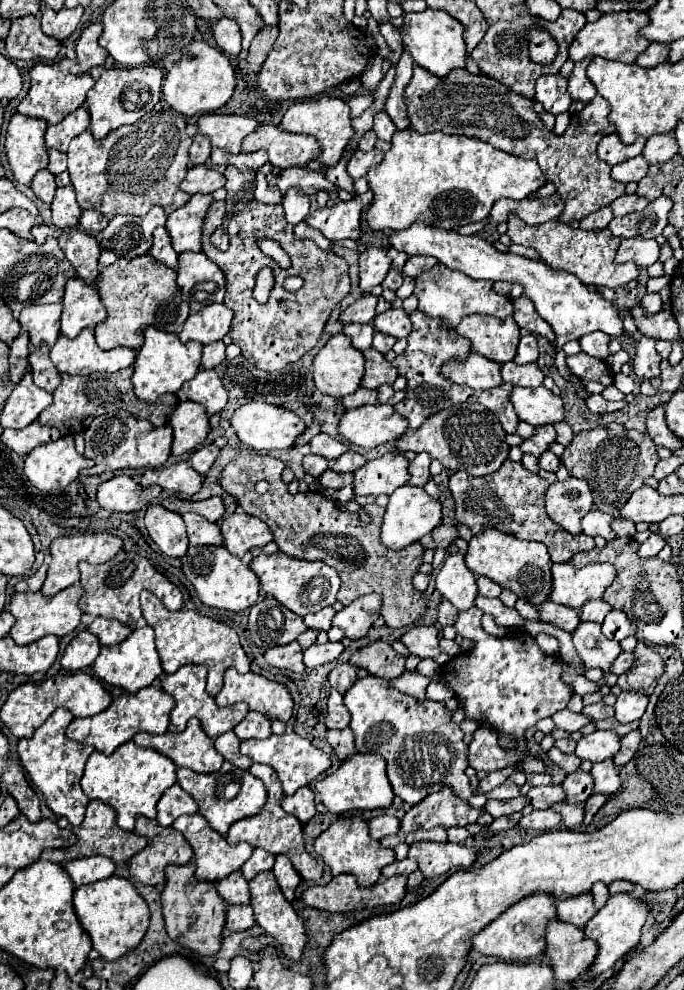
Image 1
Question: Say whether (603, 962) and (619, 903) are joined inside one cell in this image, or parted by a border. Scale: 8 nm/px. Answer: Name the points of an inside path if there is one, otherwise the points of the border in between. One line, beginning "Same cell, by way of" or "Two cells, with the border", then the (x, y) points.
Same cell, by way of (615, 934)

